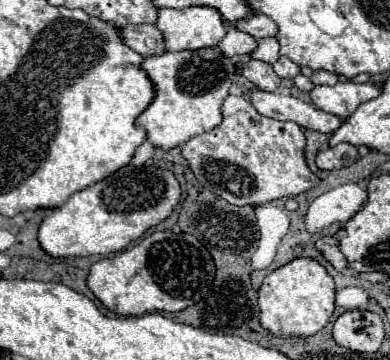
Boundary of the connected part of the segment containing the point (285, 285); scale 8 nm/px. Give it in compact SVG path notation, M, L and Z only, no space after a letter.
M295 258L265 276L259 288L261 324L275 336L313 336L331 320L335 282L327 268L313 258Z

